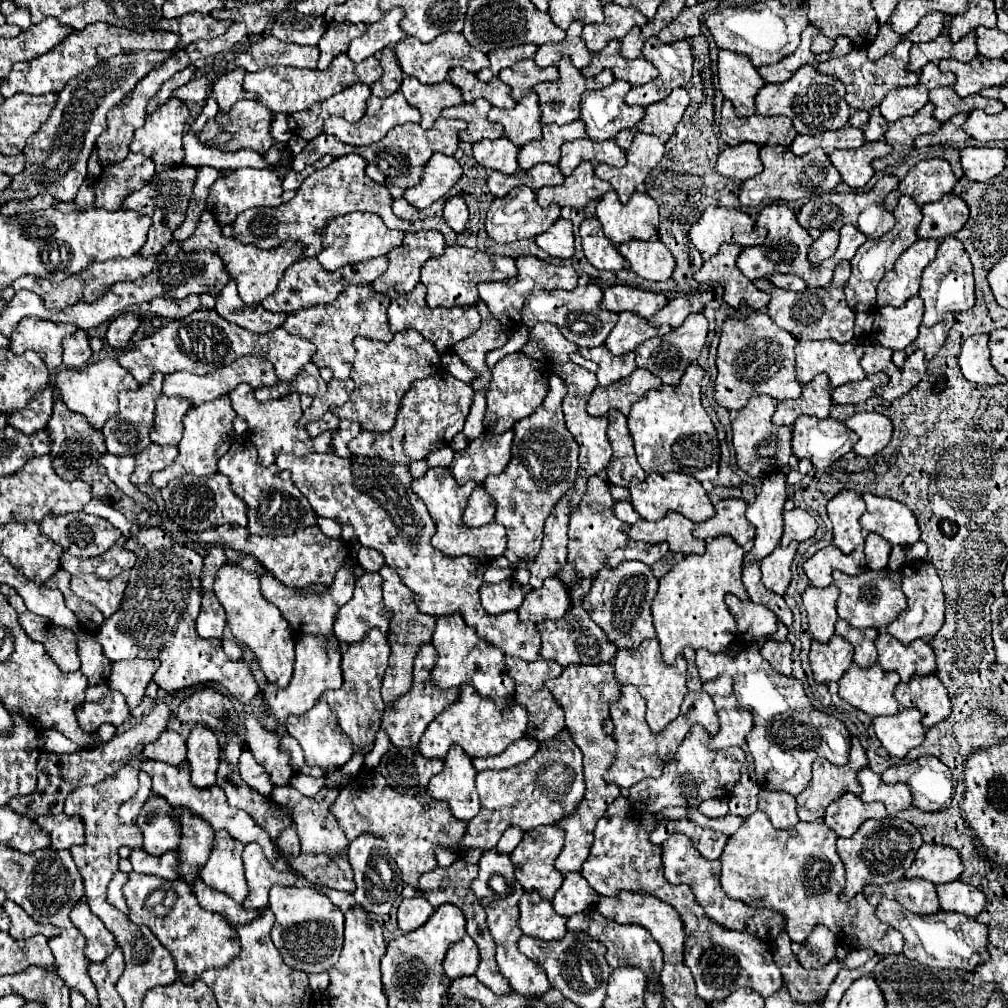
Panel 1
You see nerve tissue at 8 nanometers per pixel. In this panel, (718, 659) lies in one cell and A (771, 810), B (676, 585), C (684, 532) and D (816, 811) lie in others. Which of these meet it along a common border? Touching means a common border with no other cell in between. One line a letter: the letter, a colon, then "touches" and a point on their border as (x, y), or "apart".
A: touches (779, 791)
B: touches (710, 651)
C: apart
D: touches (830, 762)

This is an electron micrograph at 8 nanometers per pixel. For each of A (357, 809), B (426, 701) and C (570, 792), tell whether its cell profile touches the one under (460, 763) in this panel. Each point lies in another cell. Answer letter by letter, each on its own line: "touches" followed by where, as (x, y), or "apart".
A: touches (449, 806)
B: apart
C: touches (478, 796)

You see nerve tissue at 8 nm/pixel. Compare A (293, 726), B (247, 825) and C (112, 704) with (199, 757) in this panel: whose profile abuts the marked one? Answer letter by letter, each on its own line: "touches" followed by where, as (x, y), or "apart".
A: apart
B: touches (195, 784)
C: apart

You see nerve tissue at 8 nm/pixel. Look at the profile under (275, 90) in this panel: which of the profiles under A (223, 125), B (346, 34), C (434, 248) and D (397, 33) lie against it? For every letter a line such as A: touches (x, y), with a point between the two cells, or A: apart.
A: touches (265, 105)
B: touches (331, 61)
C: apart
D: touches (360, 61)

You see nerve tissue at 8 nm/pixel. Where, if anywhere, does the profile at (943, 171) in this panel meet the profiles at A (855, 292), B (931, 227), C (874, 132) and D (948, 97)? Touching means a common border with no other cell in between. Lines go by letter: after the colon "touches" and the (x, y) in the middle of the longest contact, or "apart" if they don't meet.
A: touches (910, 198)
B: touches (937, 200)
C: apart
D: apart

